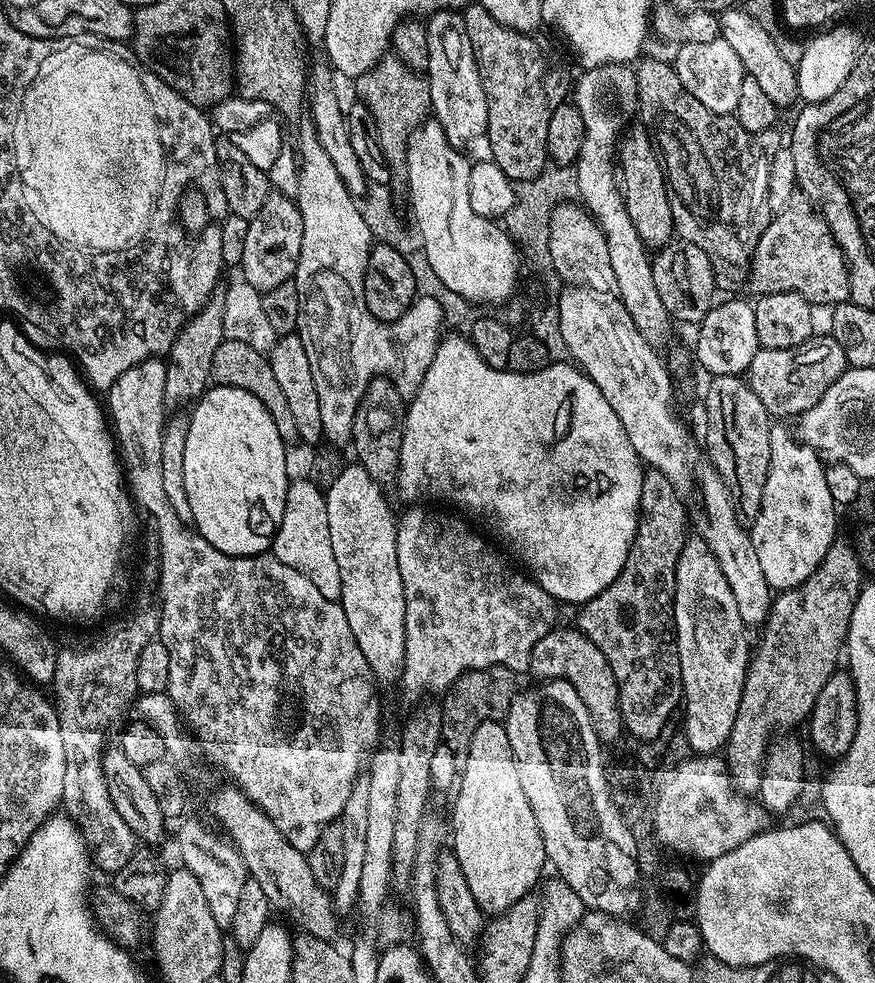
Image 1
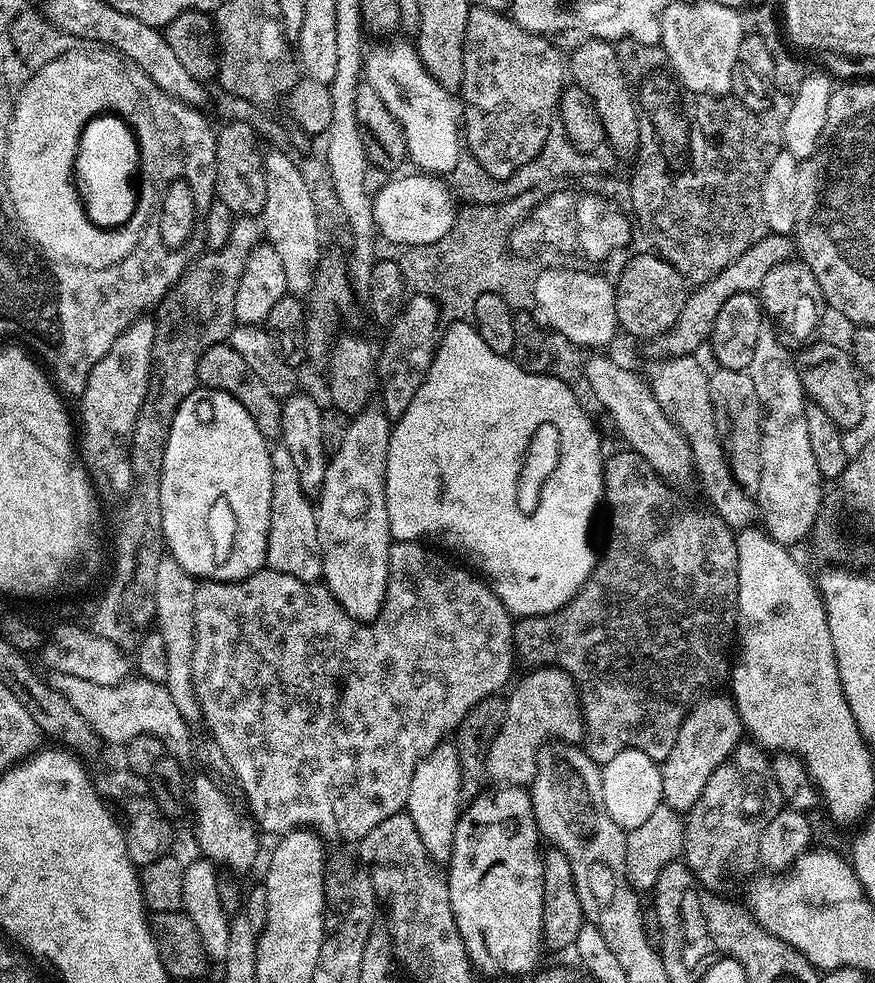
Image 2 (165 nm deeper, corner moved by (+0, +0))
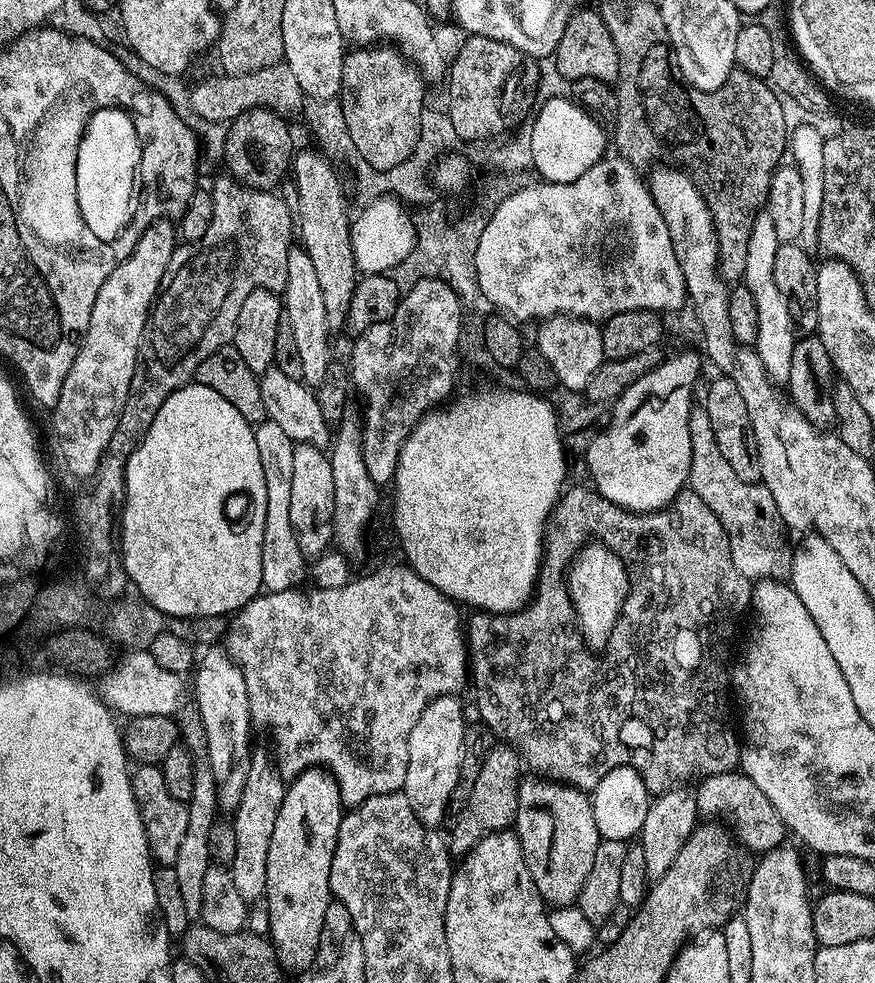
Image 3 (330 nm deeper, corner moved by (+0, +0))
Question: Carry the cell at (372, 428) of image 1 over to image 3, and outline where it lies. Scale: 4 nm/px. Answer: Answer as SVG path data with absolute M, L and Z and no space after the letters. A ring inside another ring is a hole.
M312 146L297 151L290 165L290 180L296 183L294 216L298 221L298 240L314 262L323 305L326 306L326 322L332 330L343 329L347 325L350 298L358 279L354 251L351 249L348 200L344 197L344 188L336 170L337 165Z

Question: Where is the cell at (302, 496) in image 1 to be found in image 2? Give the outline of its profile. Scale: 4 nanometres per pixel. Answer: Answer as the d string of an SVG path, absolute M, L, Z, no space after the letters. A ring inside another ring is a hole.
M283 446L273 447L270 451L270 482L272 483L272 501L270 502L270 530L268 531L268 559L267 567L278 570L282 574L290 574L290 578L298 578L307 584L315 584L324 575L322 570L322 550L318 542L318 522L316 521L316 510L311 500L309 493L302 490L302 481L298 479L298 466L294 466L294 457L290 455L290 450L286 450Z

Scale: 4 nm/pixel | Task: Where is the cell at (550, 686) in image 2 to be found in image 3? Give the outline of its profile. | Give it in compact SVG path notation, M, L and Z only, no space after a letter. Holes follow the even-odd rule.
M497 743L497 748L489 747L480 760L478 778L470 786L467 798L462 801L460 813L456 816L456 825L452 828L452 837L447 837L446 843L449 853L453 857L463 858L468 851L482 838L486 838L492 832L502 832L513 827L518 806L518 790L522 773L522 756L515 747L507 743Z

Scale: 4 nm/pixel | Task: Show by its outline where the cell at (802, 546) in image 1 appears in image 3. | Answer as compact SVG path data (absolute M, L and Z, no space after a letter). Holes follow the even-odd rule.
M766 210L761 211L750 230L750 246L746 246L746 270L742 284L750 290L758 309L758 338L754 345L758 358L762 358L762 366L772 383L784 386L790 378L790 358L794 354L798 336L790 318L790 306L786 306L786 298L782 298L778 282L774 282L774 257L778 255L780 244L778 234L774 234L774 218L770 218Z

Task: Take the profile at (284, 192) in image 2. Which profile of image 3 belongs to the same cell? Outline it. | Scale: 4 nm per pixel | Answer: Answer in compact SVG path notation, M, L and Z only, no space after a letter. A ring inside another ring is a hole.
M294 246L287 255L286 282L282 293L284 320L293 331L294 343L301 356L303 381L308 387L315 388L322 382L322 377L331 364L328 356L328 338L331 331L326 322L326 306L323 305L322 290L315 274L314 262L303 247Z

